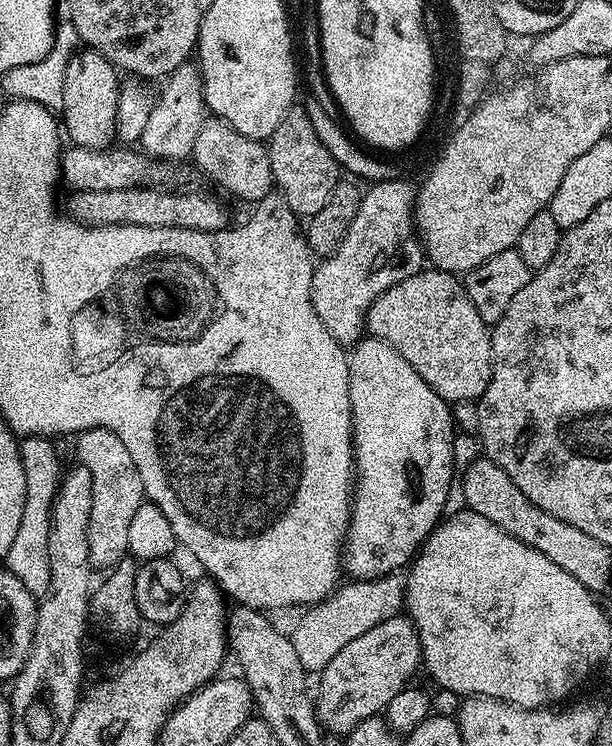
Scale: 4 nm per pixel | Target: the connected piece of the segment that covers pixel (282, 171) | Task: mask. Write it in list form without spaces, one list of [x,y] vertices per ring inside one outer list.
[[[293,106],[278,122],[278,130],[267,141],[270,170],[275,191],[284,199],[284,204],[294,210],[294,214],[307,218],[318,214],[330,194],[334,194],[334,186],[342,179],[340,164],[332,157],[330,150],[322,146],[322,138],[314,131],[314,122],[306,114],[303,106]]]

